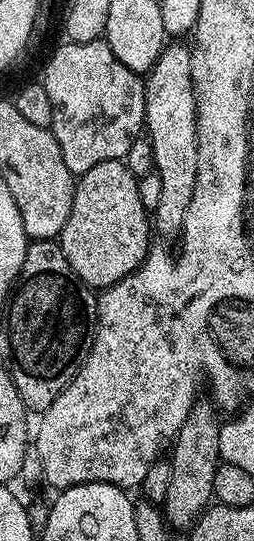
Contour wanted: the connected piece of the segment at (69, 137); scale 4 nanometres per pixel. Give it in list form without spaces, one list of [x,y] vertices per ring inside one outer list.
[[[103,39],[91,43],[69,41],[64,44],[50,55],[43,83],[47,87],[47,96],[51,98],[51,132],[59,143],[59,151],[63,151],[63,163],[67,163],[67,171],[80,175],[91,171],[91,167],[98,163],[122,160],[127,151],[131,151],[131,143],[142,136],[145,127],[145,83],[135,71],[121,62]]]

